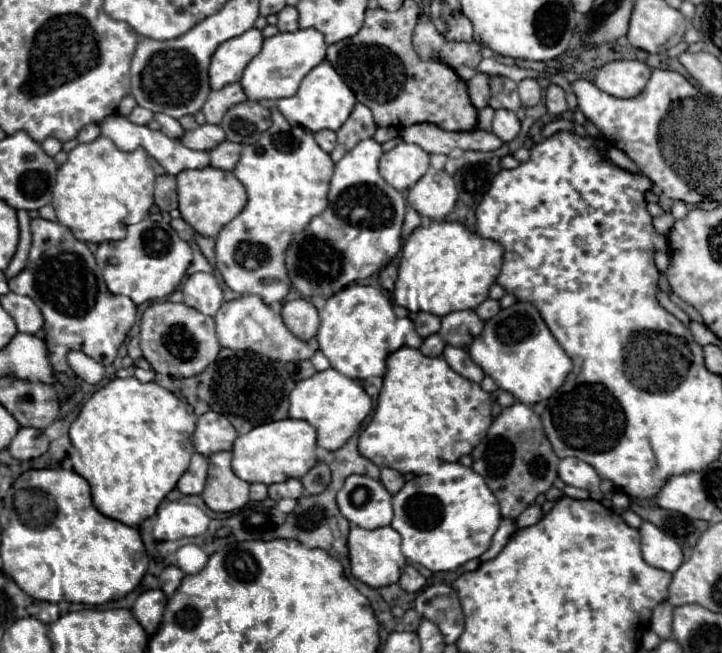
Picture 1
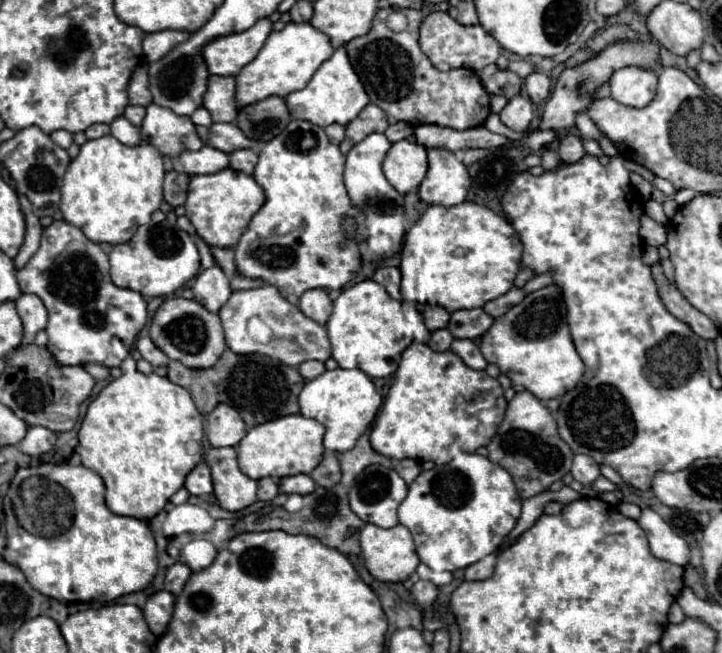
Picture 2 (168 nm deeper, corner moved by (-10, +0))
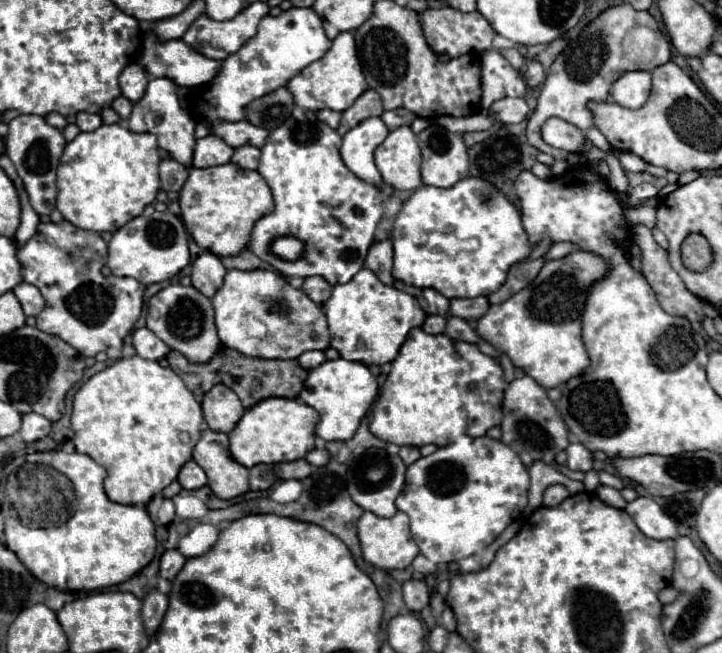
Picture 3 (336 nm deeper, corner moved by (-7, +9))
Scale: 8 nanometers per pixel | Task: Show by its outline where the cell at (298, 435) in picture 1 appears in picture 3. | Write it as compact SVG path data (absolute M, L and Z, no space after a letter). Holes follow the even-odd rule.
M262 400L256 408L246 410L230 436L230 454L236 462L252 468L256 464L278 464L304 458L314 450L314 426L318 412L300 400Z

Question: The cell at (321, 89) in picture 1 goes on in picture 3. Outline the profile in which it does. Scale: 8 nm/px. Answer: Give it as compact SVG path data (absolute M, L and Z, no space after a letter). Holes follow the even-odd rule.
M342 32L340 36L336 36L332 48L324 54L324 58L312 62L300 74L296 74L288 82L288 90L294 96L294 104L304 110L318 112L330 108L336 112L344 112L346 108L350 108L354 100L366 90L366 80L362 76L362 68L356 56L356 44L352 32Z

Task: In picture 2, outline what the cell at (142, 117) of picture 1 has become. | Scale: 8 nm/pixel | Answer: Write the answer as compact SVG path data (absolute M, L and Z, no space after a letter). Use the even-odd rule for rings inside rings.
M127 105L123 117L127 117L133 125L139 127L141 121L143 121L143 117L145 117L145 107L139 107L139 105Z

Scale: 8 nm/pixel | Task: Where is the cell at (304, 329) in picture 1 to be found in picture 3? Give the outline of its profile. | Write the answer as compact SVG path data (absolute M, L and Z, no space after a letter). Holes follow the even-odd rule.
M310 276L310 278L306 278L304 284L302 284L302 292L304 292L312 302L324 304L324 302L330 298L330 294L332 294L332 286L330 286L324 278L320 278L320 276Z

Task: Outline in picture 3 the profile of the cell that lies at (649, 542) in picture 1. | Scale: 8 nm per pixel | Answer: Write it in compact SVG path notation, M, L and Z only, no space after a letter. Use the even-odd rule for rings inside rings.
M636 498L634 502L628 502L624 508L632 520L636 522L636 526L654 540L672 540L678 536L678 526L676 522L664 514L664 510L652 500L652 498Z

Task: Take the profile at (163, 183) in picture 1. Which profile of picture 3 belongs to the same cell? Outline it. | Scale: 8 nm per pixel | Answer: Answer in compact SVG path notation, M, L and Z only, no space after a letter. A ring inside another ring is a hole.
M172 158L160 162L160 180L162 180L162 188L166 192L170 192L170 190L180 192L186 178L188 178L188 168L184 164L180 164Z

